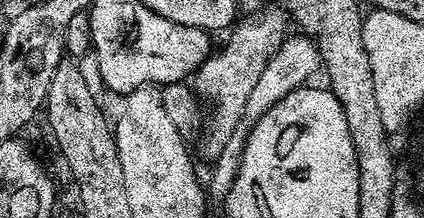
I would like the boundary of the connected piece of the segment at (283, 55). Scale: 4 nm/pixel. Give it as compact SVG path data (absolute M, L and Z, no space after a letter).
M292 34L284 39L280 49L270 58L270 62L266 62L266 70L262 70L262 75L258 78L258 83L254 86L250 99L246 101L243 122L236 127L234 134L230 134L226 146L222 146L222 154L211 161L212 177L206 180L206 192L209 197L223 198L227 196L230 186L234 186L236 171L244 153L244 144L248 140L249 126L255 124L258 118L262 118L262 114L266 114L266 110L270 110L270 106L274 106L279 100L286 98L286 94L290 94L296 88L305 87L311 81L308 79L316 71L319 73L321 68L319 50L310 37L303 34Z

